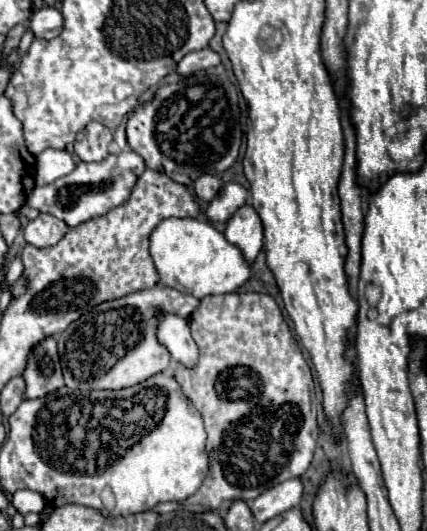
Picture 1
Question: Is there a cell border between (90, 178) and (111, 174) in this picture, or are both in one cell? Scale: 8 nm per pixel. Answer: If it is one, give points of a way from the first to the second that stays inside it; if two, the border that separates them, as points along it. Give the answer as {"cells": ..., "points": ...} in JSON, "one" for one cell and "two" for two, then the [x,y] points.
{"cells":"one","points":[[100,173]]}

